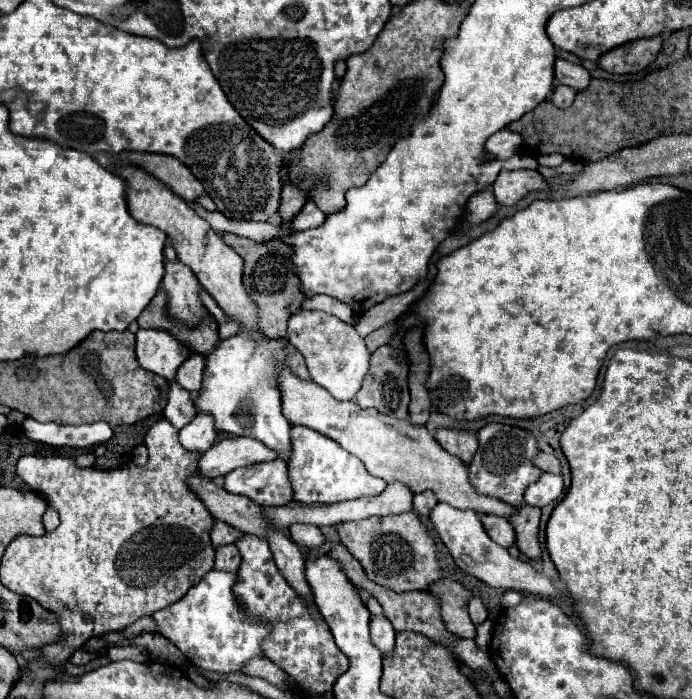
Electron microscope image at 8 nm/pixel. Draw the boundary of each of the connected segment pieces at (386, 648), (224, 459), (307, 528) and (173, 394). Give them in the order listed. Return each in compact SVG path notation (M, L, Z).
M372 615L370 619L370 635L372 635L372 643L382 651L382 653L390 653L394 649L394 627L388 621L388 617L380 615Z
M230 437L210 447L200 457L200 471L208 479L218 479L232 469L274 461L278 455L264 443L252 437Z
M300 523L290 527L290 539L304 549L316 549L322 547L324 543L324 535L316 525L300 525Z
M176 381L170 383L170 397L168 405L164 409L164 417L176 427L186 427L192 421L192 415L196 415L196 407L192 401L192 393L182 389Z

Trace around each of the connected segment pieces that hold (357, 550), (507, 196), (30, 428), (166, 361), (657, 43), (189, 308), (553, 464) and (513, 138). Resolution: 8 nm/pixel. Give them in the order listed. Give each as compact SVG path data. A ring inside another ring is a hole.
M412 511L386 515L386 517L368 517L364 521L340 523L336 531L344 547L352 553L354 559L360 561L368 579L396 593L426 589L430 583L442 577L436 559L434 539L428 535L426 527Z
M518 169L518 171L500 171L498 179L492 185L496 201L500 205L516 205L532 191L548 191L546 179L538 171Z
M34 419L24 421L26 437L38 443L46 443L52 447L94 447L106 443L112 437L112 427L104 421L84 423L84 425L56 425L56 423L40 423Z
M140 329L136 333L136 357L140 367L168 381L174 379L176 369L188 359L188 355L190 351L168 331Z
M660 37L626 43L622 47L616 47L612 51L604 53L598 59L598 67L608 73L614 73L614 75L638 73L638 71L644 71L656 59L660 47L662 47Z
M166 261L164 269L162 289L168 291L168 311L186 325L196 325L206 313L206 307L200 301L200 287L196 287L194 273L180 261Z
M538 453L534 459L534 465L546 473L560 473L560 461L548 453Z
M502 129L486 141L486 151L496 159L510 159L512 155L518 153L520 145L522 145L522 137L518 133L510 129Z

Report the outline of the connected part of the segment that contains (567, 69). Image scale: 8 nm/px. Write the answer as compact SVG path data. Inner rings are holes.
M556 59L556 83L568 85L574 91L584 91L590 85L590 73L582 65L568 63L564 59Z

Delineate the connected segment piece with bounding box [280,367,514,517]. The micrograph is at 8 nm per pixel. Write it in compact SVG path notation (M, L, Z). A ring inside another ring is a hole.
M282 367L280 371L280 391L282 413L292 425L304 425L334 439L346 451L356 455L374 477L380 477L386 483L400 481L412 493L432 491L438 495L438 501L444 501L456 509L472 509L476 513L492 513L500 517L510 517L514 513L512 505L496 501L494 497L478 495L468 481L466 465L444 451L426 427L382 415L376 409L360 409L356 407L356 401L336 401L314 381L302 381L292 375L288 367Z

